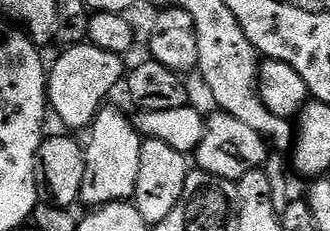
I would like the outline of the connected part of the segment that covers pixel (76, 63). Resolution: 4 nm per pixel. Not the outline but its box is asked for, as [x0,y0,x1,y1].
[47,44,127,129]

